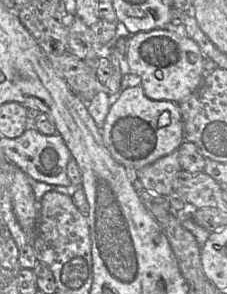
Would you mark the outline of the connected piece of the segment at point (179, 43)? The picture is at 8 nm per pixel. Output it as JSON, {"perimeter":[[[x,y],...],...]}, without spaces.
{"perimeter":[[[166,28],[131,35],[126,43],[125,61],[130,73],[141,78],[145,95],[152,100],[179,104],[201,84],[206,72],[204,54],[195,41]]]}

